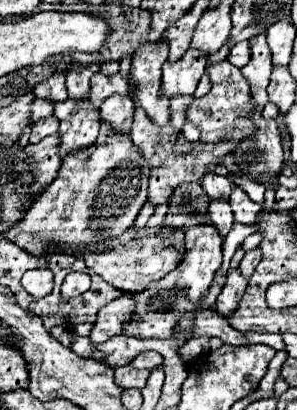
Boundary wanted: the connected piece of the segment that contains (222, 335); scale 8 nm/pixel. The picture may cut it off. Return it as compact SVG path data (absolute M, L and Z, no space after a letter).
M187 219L185 221L185 257L183 257L183 261L175 267L175 271L171 271L163 279L149 283L149 287L143 291L133 293L135 313L133 313L133 321L125 323L123 335L137 337L137 339L173 337L179 333L179 327L177 327L179 319L191 311L195 315L193 327L191 327L193 337L207 335L207 337L219 337L223 343L245 345L247 341L243 339L243 335L239 331L235 331L233 327L229 327L225 317L221 317L213 309L201 305L203 297L207 295L207 291L213 283L217 269L221 267L221 243L223 243L223 239L217 235L217 229L211 225L211 221L209 223L193 223L193 219Z

